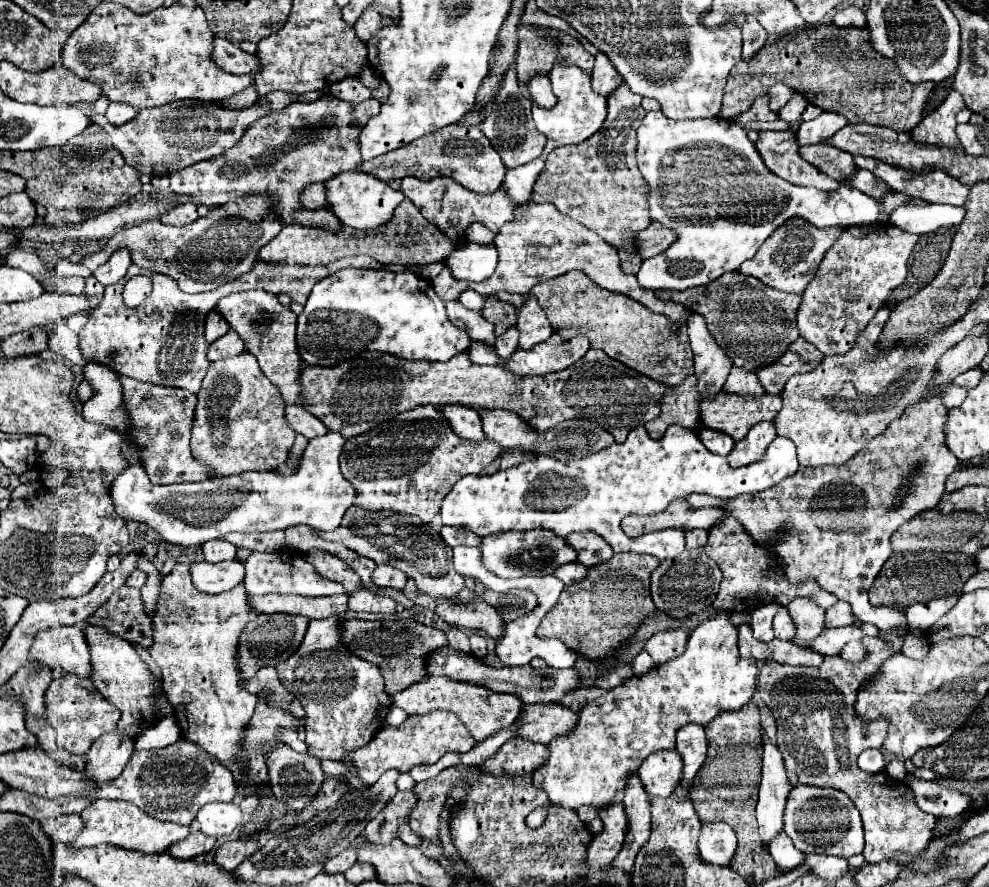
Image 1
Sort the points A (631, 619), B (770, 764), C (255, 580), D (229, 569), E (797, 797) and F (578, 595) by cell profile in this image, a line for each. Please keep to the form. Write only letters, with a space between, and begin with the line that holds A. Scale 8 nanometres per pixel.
A F
B
C
D
E

